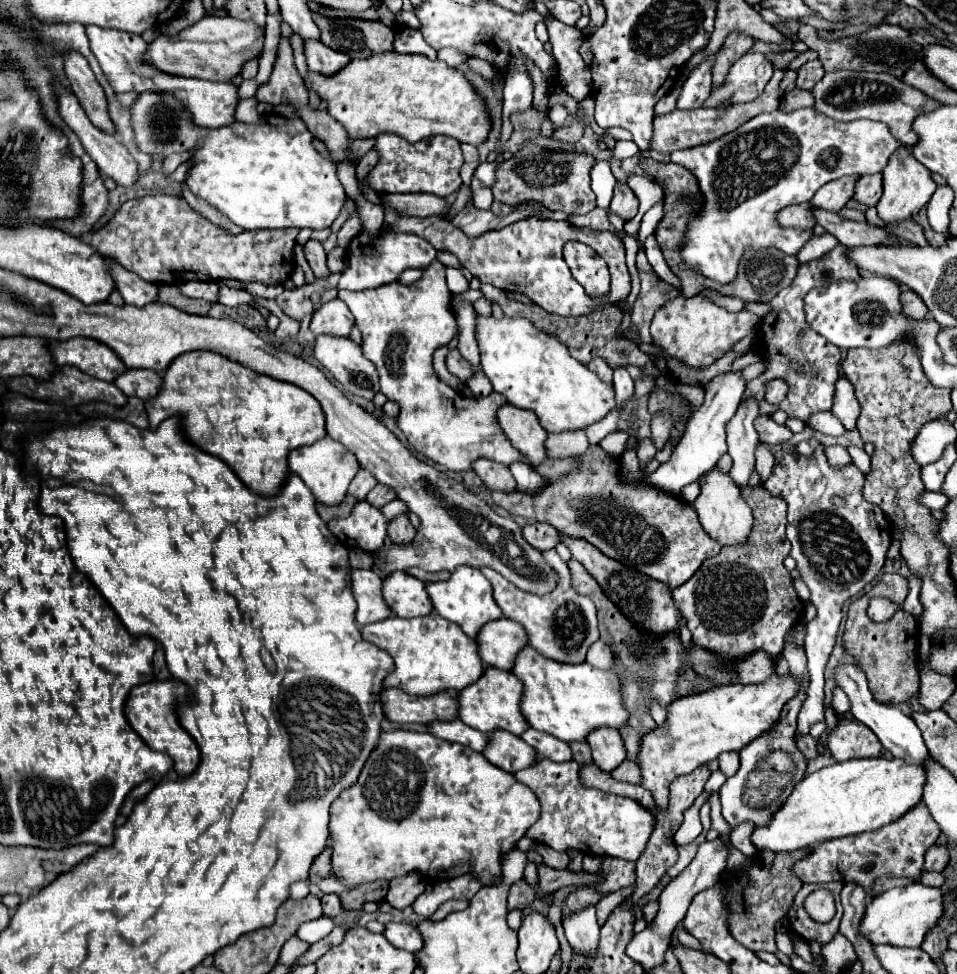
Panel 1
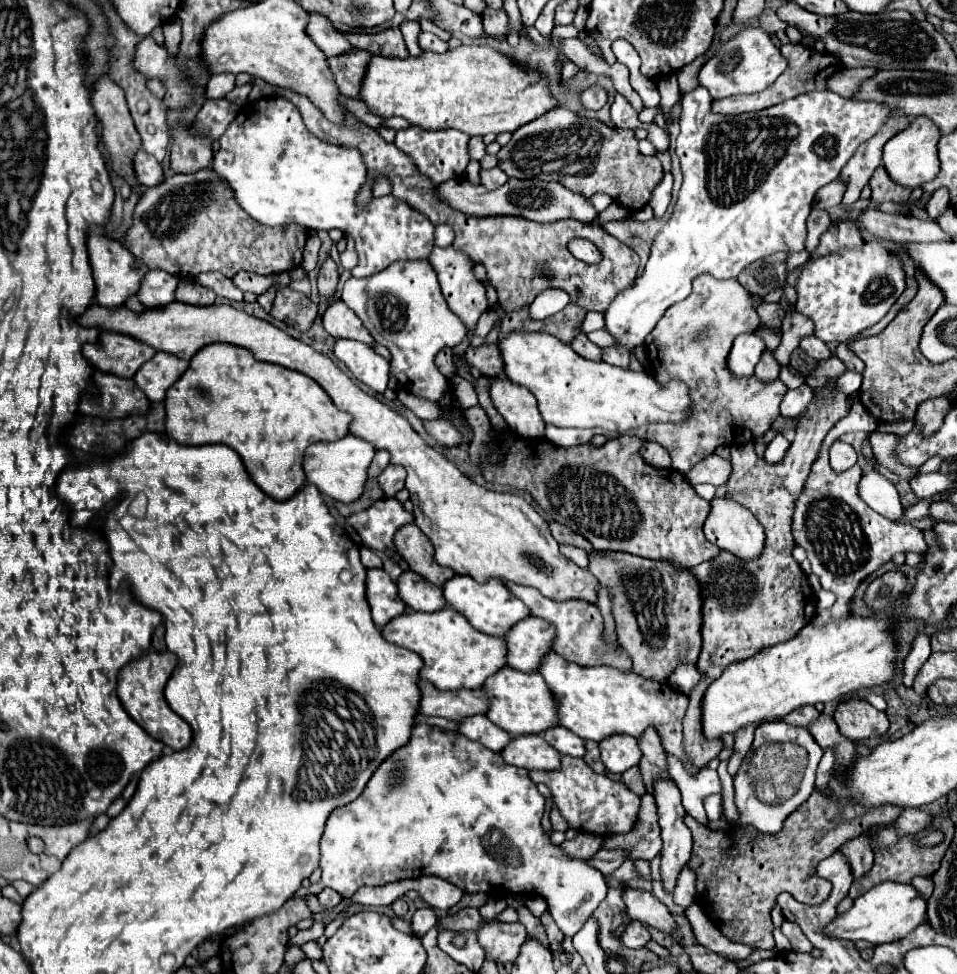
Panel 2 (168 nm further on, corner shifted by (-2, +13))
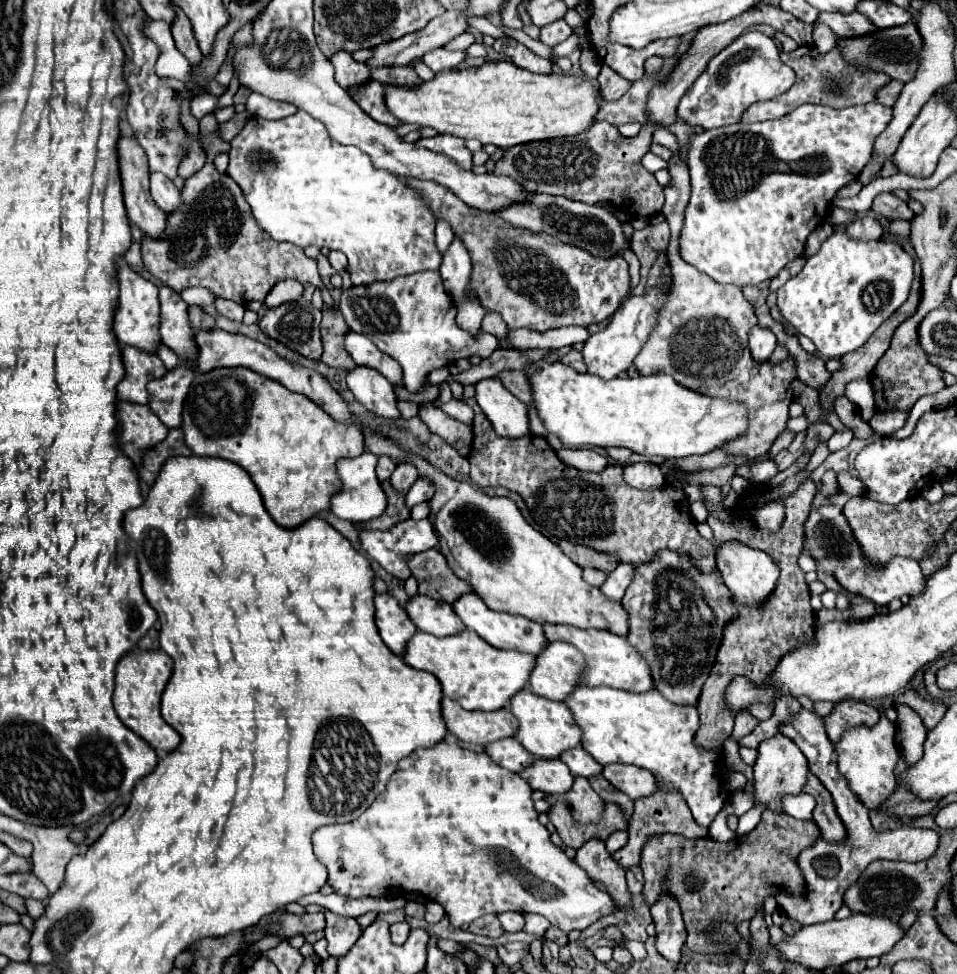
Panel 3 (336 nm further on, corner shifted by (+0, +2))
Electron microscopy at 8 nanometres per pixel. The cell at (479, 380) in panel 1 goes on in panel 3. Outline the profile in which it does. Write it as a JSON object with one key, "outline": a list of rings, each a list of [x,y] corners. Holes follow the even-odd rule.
{"outline":[[[474,398],[464,400],[474,410],[474,440],[470,452],[470,478],[480,488],[502,486],[518,492],[532,518],[550,536],[582,544],[596,552],[612,554],[620,564],[642,566],[652,562],[656,552],[670,548],[678,554],[690,556],[692,566],[700,572],[714,572],[716,544],[702,538],[696,530],[696,522],[688,512],[688,498],[682,488],[662,486],[656,490],[638,490],[624,482],[624,468],[620,464],[608,464],[600,474],[582,472],[558,462],[556,452],[538,436],[522,438],[500,438],[494,434],[492,424],[480,410]],[[556,464],[558,466],[552,466]]]}

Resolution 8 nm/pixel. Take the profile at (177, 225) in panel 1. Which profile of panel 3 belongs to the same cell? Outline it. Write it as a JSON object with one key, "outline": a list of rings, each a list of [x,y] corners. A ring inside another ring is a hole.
{"outline":[[[206,150],[208,154],[208,162],[206,166],[190,176],[184,184],[184,188],[180,190],[182,196],[182,204],[178,210],[170,212],[166,216],[166,228],[164,228],[164,236],[162,238],[148,238],[146,234],[142,236],[142,262],[144,268],[162,284],[182,292],[184,288],[190,286],[204,286],[210,292],[214,292],[220,298],[228,298],[234,300],[238,304],[246,304],[252,300],[264,300],[264,296],[270,292],[270,288],[286,278],[298,280],[302,284],[314,284],[314,286],[322,286],[318,268],[316,268],[316,260],[308,258],[304,254],[302,248],[292,246],[288,242],[274,242],[272,238],[268,238],[258,226],[256,220],[252,218],[252,212],[248,210],[248,204],[244,202],[244,194],[240,190],[240,186],[236,186],[236,182],[232,178],[228,178],[228,174],[220,174],[214,164],[212,164],[212,150]]]}

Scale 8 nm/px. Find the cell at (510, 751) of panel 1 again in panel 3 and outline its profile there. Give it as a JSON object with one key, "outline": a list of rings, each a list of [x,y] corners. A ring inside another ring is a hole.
{"outline":[[[536,758],[536,762],[532,762],[532,766],[526,766],[520,776],[532,786],[532,790],[542,790],[546,794],[562,794],[574,782],[574,776],[570,778],[568,766],[558,758]]]}

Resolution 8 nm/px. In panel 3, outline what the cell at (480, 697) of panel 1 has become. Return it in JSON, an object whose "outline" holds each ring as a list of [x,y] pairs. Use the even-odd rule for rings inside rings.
{"outline":[[[522,688],[520,692],[516,692],[510,698],[508,708],[518,720],[518,730],[516,730],[514,738],[532,756],[536,756],[536,758],[558,758],[560,752],[580,746],[580,728],[576,726],[572,712],[568,710],[568,706],[564,702],[548,700],[548,698],[542,698],[534,692],[530,692],[528,688]]]}

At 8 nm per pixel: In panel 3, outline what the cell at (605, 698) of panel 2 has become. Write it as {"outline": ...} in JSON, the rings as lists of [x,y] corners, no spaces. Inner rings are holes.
{"outline":[[[576,686],[564,704],[572,710],[576,724],[582,730],[582,748],[592,758],[606,766],[612,762],[634,764],[650,770],[660,778],[662,788],[682,792],[688,802],[694,820],[708,828],[714,816],[728,800],[728,790],[714,770],[720,762],[720,754],[708,754],[696,750],[692,734],[698,726],[698,714],[694,706],[678,706],[668,702],[660,692],[626,692],[608,686]]]}

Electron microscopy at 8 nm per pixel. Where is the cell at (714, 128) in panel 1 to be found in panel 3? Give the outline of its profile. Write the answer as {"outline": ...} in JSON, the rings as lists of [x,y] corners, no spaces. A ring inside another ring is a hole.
{"outline":[[[800,46],[790,54],[782,54],[782,62],[786,62],[792,70],[796,70],[796,76],[798,76],[796,84],[778,98],[748,106],[742,114],[742,122],[774,120],[804,102],[824,104],[830,108],[848,108],[848,106],[868,104],[868,102],[874,102],[876,90],[880,90],[884,84],[890,82],[886,74],[872,74],[872,70],[854,70],[854,66],[848,66],[848,62],[844,62],[840,54],[836,54],[836,48],[830,50],[828,54],[818,54],[814,46]]]}

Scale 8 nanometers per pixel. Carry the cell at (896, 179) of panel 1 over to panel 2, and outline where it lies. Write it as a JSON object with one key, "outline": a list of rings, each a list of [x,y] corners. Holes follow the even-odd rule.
{"outline":[[[914,119],[910,127],[902,133],[898,133],[894,139],[890,139],[884,147],[884,167],[888,175],[910,189],[920,187],[926,181],[932,181],[938,171],[940,171],[940,161],[938,161],[938,139],[940,139],[938,127],[930,123],[928,119]]]}

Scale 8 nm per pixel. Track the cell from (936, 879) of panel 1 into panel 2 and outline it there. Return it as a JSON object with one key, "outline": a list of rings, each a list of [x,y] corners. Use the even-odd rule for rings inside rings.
{"outline":[[[914,877],[914,879],[912,879],[912,885],[914,885],[916,891],[918,891],[920,895],[924,895],[924,899],[928,901],[928,897],[932,895],[932,887],[934,887],[932,881],[930,881],[928,877]]]}

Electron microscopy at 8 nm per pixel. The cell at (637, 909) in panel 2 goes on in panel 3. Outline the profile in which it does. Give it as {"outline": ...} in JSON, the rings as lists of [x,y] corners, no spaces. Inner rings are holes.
{"outline":[[[592,838],[584,846],[580,846],[576,850],[574,862],[584,868],[594,882],[602,882],[602,886],[620,910],[632,908],[632,894],[628,892],[624,878],[626,872],[612,860],[612,856],[608,858],[608,850],[600,838]]]}

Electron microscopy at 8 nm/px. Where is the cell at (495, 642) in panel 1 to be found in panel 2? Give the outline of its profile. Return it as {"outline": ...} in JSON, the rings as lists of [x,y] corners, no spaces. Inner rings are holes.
{"outline":[[[530,615],[506,633],[506,641],[510,655],[508,665],[524,673],[538,673],[542,655],[552,651],[554,625]]]}

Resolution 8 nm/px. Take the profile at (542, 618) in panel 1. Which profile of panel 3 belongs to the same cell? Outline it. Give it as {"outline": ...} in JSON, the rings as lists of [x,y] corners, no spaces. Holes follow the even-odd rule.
{"outline":[[[542,624],[544,634],[548,640],[562,640],[572,644],[576,650],[580,650],[584,654],[586,666],[580,674],[580,680],[588,686],[612,686],[612,688],[620,688],[620,690],[628,690],[628,692],[646,692],[652,686],[652,676],[650,676],[650,668],[644,662],[644,658],[640,658],[640,654],[636,654],[636,650],[632,650],[632,646],[628,646],[626,638],[612,634],[608,630],[582,630],[582,628],[574,628],[574,626],[564,626],[564,624]]]}

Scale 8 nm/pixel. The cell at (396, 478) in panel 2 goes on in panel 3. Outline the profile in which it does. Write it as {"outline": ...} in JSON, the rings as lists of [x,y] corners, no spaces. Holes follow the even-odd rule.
{"outline":[[[398,464],[394,474],[390,476],[390,484],[398,494],[406,494],[410,486],[418,480],[418,470],[412,464]]]}

